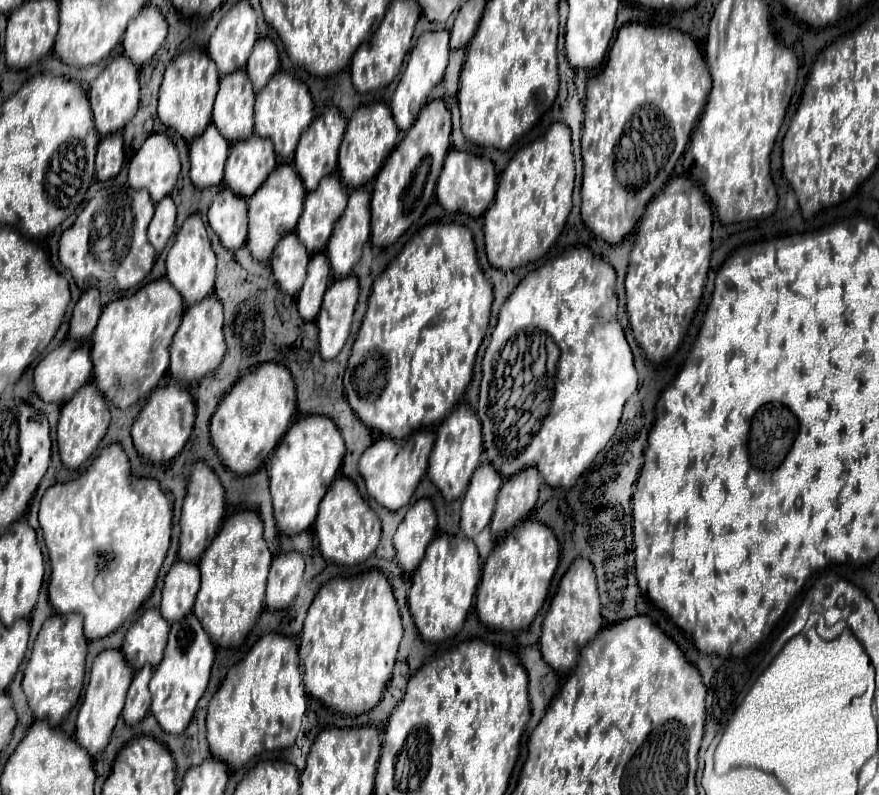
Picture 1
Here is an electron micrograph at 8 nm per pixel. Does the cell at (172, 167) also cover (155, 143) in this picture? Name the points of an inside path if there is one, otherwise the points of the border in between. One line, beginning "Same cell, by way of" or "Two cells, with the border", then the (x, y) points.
Same cell, by way of (161, 154)

